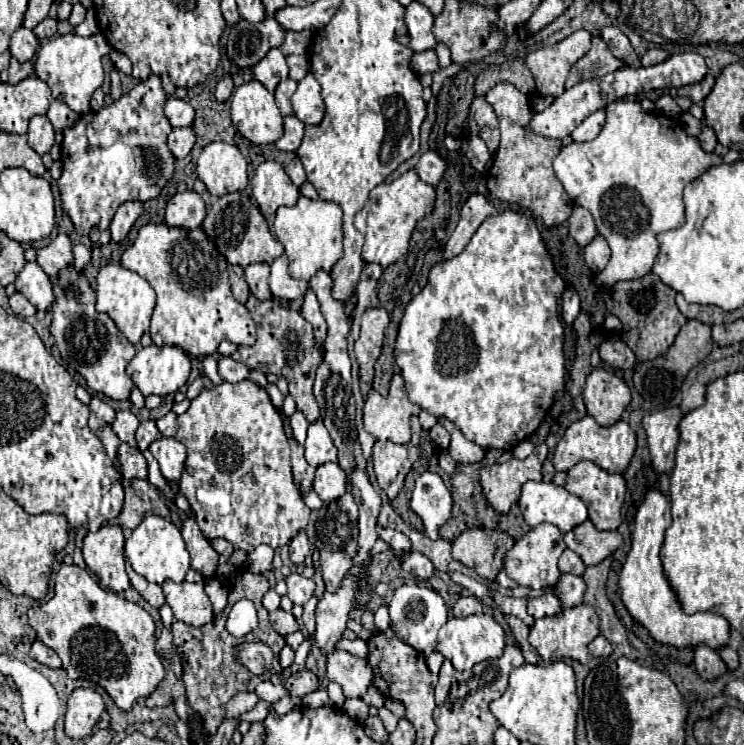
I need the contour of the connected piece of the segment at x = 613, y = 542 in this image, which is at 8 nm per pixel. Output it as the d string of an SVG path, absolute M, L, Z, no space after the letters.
M586 520L580 526L566 532L564 542L570 550L574 550L582 558L586 566L596 566L616 548L622 546L622 536L616 530L600 532L594 528L590 520Z

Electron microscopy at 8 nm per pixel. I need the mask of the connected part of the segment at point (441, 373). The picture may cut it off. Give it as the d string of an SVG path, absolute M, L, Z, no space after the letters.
M506 210L504 214L496 214L492 218L486 218L480 228L476 230L476 234L472 236L472 240L468 242L468 246L464 248L462 254L458 254L452 260L440 262L430 270L428 276L428 284L424 286L424 290L410 300L410 304L404 310L404 318L400 322L400 330L398 330L398 338L396 338L396 348L394 348L394 356L396 356L396 364L402 370L402 378L406 382L406 392L408 398L412 402L416 402L420 408L432 412L434 416L446 416L448 420L452 420L460 432L476 442L482 448L498 448L498 450L512 450L518 442L526 440L530 434L536 432L536 428L540 426L540 422L544 420L548 408L554 402L554 394L558 390L564 389L564 374L566 374L566 366L564 366L564 329L560 316L558 316L558 296L564 292L564 280L560 274L556 274L554 268L554 260L550 256L550 252L546 250L546 244L540 236L540 230L536 226L536 222L530 216L518 214L514 210Z

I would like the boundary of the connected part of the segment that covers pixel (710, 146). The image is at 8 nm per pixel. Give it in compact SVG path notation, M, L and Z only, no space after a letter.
M704 126L704 130L700 132L698 140L700 140L700 144L702 144L702 150L704 150L704 152L714 152L714 146L718 144L714 130L712 130L712 128L708 128L708 126Z

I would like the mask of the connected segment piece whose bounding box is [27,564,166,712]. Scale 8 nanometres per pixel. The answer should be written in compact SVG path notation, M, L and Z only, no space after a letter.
M76 564L60 566L54 596L50 602L30 608L27 616L38 640L58 652L68 678L102 686L124 712L128 712L138 698L148 698L166 676L154 648L156 624L152 616L142 606L102 588L94 576Z

